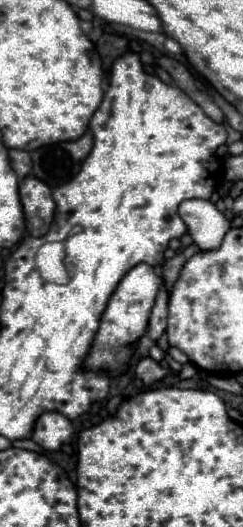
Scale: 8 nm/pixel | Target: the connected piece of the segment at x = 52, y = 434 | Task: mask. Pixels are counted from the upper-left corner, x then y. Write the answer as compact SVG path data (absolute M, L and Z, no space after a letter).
M43 413L33 431L33 441L45 451L59 451L63 443L69 443L73 437L71 421L61 413Z

